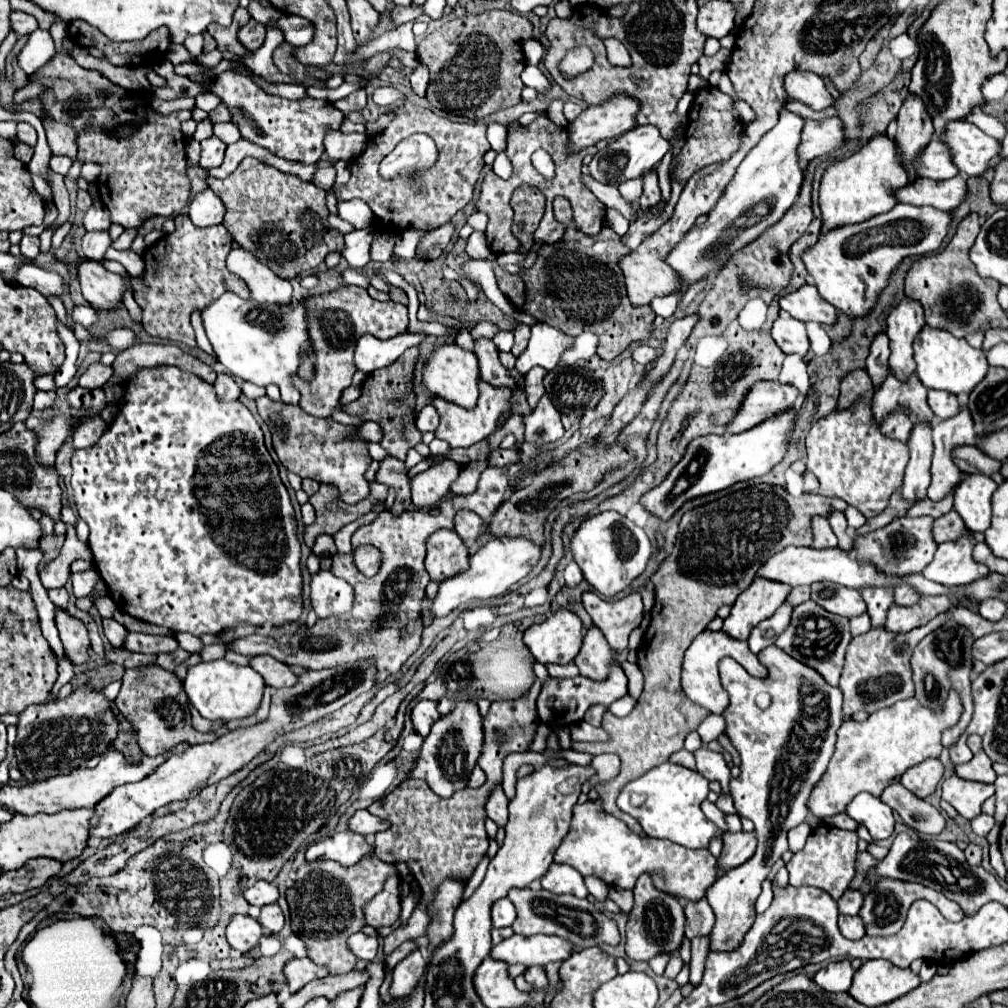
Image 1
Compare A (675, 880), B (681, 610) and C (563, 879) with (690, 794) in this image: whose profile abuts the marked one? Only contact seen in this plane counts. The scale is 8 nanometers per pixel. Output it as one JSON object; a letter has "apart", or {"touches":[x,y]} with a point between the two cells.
{"A":{"touches":[675,842]},"B":{"touches":[622,789]},"C":"apart"}

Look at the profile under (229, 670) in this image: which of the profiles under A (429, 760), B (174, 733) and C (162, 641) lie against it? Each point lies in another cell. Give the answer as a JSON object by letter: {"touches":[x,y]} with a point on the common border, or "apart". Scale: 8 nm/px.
{"A":"apart","B":{"touches":[185,692]},"C":"apart"}

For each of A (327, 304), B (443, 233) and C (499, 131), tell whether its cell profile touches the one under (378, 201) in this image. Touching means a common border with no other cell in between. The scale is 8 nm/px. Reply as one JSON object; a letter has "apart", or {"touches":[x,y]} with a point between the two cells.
{"A":"apart","B":{"touches":[440,226]},"C":{"touches":[486,137]}}

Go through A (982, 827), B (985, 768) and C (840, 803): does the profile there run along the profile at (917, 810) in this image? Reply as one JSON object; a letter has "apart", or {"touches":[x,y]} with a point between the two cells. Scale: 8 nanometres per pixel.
{"A":"apart","B":"apart","C":{"touches":[887,786]}}

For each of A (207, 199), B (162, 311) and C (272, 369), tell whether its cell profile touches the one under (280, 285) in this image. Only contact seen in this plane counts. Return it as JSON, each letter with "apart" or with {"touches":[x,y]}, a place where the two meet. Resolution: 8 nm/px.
{"A":"apart","B":{"touches":[237,274]},"C":{"touches":[278,305]}}

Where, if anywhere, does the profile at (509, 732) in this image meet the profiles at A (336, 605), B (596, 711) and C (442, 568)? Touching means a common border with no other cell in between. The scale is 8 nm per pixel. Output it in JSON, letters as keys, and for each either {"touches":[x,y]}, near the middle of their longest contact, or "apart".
{"A":"apart","B":"apart","C":"apart"}

